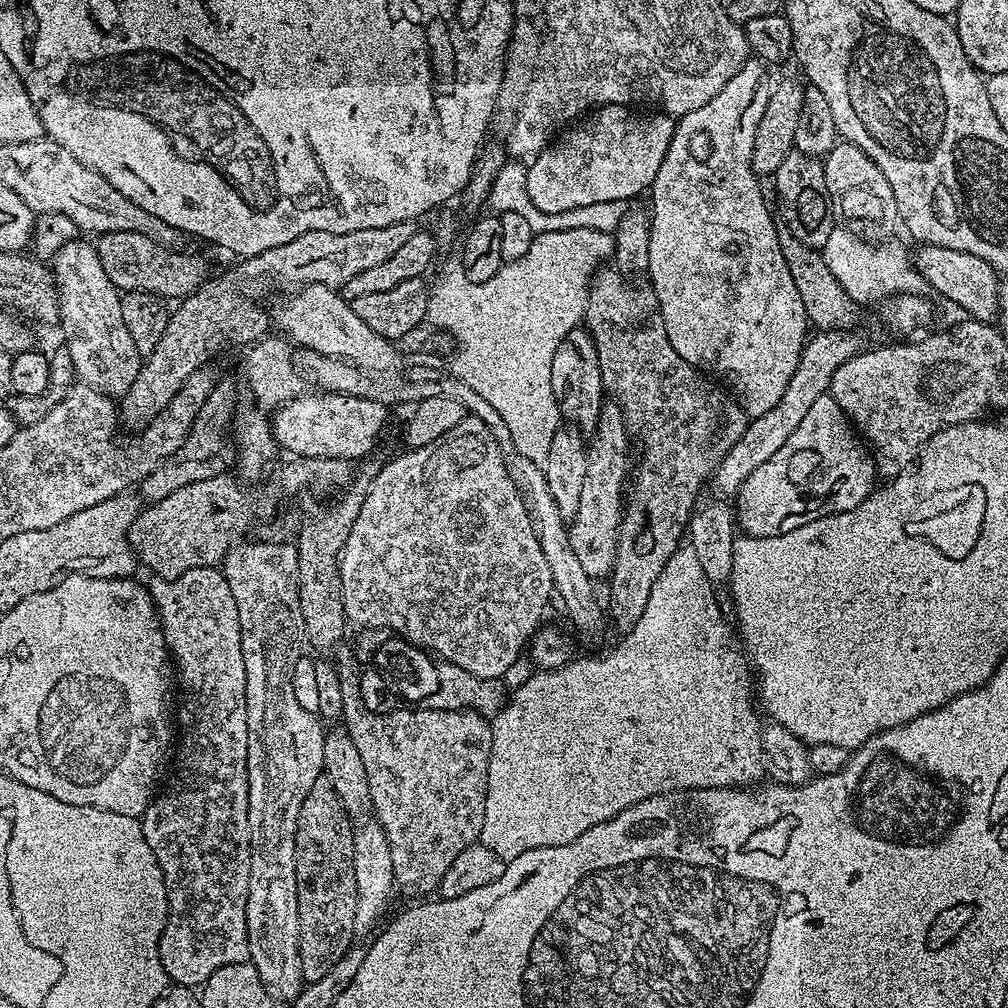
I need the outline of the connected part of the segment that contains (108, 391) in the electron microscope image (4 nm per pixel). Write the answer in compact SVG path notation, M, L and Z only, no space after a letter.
M77 238L64 244L52 259L53 276L55 278L56 293L59 294L59 327L66 336L65 351L68 351L74 364L77 377L83 382L97 389L104 395L122 398L132 388L138 370L143 364L143 355L134 345L134 338L123 321L121 293L110 282L110 278L103 269L101 259L98 258L95 245Z

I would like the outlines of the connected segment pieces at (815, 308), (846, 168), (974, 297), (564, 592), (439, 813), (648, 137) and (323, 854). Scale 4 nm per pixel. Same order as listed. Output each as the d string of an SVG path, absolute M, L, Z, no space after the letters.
M783 224L777 225L777 230L782 258L785 259L786 266L789 267L790 275L793 277L794 286L801 295L802 306L806 309L809 323L821 331L848 330L855 327L861 305L853 297L845 294L841 283L826 265L823 253L798 241L798 238L795 238L789 228Z
M839 141L822 163L826 174L827 197L839 215L841 212L848 220L861 220L864 224L877 224L880 228L892 228L900 224L898 202L894 202L894 190L890 190L890 182L858 146Z
M920 244L914 252L914 267L924 279L929 289L933 288L940 296L949 300L949 305L962 309L965 317L980 320L984 324L992 324L999 314L999 288L1001 277L996 269L992 268L978 254L966 254L966 250L946 250L946 246L934 246L933 244Z
M515 454L509 455L506 463L512 481L520 491L526 510L530 514L530 526L538 538L538 546L542 546L542 554L546 557L546 566L550 566L553 589L558 593L558 596L564 599L564 608L568 611L569 622L580 631L582 639L589 640L592 644L598 643L604 636L606 612L602 607L601 597L600 600L596 597L597 585L588 577L586 570L582 570L582 565L578 563L578 557L570 546L566 518L554 503L554 498L550 494L550 486L546 486L543 469L534 462L530 462L530 458Z
M337 647L334 652L338 682L342 686L342 724L350 738L354 738L354 746L358 746L362 766L366 766L366 782L370 786L372 799L371 811L386 834L386 842L390 844L396 888L420 896L416 898L424 898L439 889L442 874L450 870L454 858L458 858L466 846L479 841L482 822L486 818L492 726L489 717L471 710L455 712L401 706L390 714L370 714L370 710L362 706L362 665L357 660L355 651L351 647L344 647Z
M607 104L604 108L595 109L583 118L575 121L571 126L564 129L549 147L543 148L536 153L534 159L527 165L528 173L526 174L526 194L530 194L530 202L538 206L546 214L558 214L566 210L574 210L574 206L590 206L593 202L618 202L619 200L631 202L635 196L640 196L649 191L658 174L658 166L662 166L662 158L666 158L666 150L672 141L672 135L676 133L677 121L667 114L656 114L660 116L643 116L640 110L633 110L631 107L622 104Z
M321 778L310 786L306 802L298 814L296 831L296 885L298 886L298 906L300 907L300 969L307 982L318 982L338 958L350 947L348 936L352 932L349 910L356 907L356 887L354 886L354 862L352 861L353 821L345 814L334 786L327 778Z

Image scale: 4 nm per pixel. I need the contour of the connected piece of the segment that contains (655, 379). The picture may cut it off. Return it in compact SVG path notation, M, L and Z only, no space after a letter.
M612 266L601 267L592 278L582 324L598 350L604 391L619 404L629 437L640 443L640 461L636 464L636 477L633 480L631 477L626 492L620 529L616 531L616 557L612 560L607 581L606 604L610 609L611 623L613 620L620 627L619 631L626 633L636 625L638 618L642 618L642 610L646 610L646 602L650 602L651 592L657 588L666 562L670 562L676 549L681 547L690 513L697 503L696 494L704 479L715 473L730 446L742 438L750 417L715 379L686 362L686 358L670 346L670 334L666 334L666 322L651 283L629 279Z

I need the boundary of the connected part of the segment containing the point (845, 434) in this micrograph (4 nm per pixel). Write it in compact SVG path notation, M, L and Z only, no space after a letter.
M825 394L818 398L818 402L814 402L814 406L810 406L806 418L802 418L798 430L786 438L784 445L778 446L777 452L762 462L762 466L758 466L758 470L754 470L746 482L742 482L740 491L734 497L734 519L743 535L770 538L786 534L798 526L806 526L806 522L814 522L823 516L854 510L877 484L878 473L873 453L860 433L852 427L852 421L842 406L838 406L830 394Z

